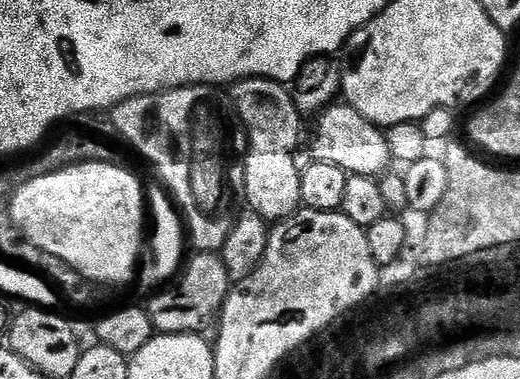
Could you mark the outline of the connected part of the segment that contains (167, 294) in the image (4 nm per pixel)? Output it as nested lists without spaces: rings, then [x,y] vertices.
[[[202,252],[193,255],[193,257],[193,260],[191,257],[187,261],[179,279],[168,286],[173,286],[173,288],[165,287],[151,297],[151,299],[153,298],[152,301],[147,301],[148,316],[152,320],[152,327],[157,333],[199,333],[204,330],[200,328],[206,327],[211,320],[213,323],[217,319],[220,309],[224,307],[224,300],[228,297],[230,291],[230,281],[223,259],[214,252]]]

